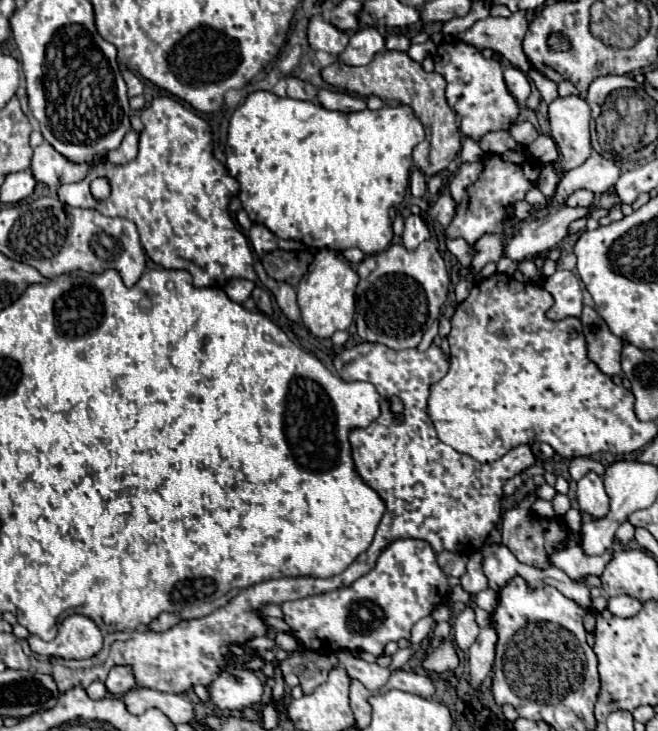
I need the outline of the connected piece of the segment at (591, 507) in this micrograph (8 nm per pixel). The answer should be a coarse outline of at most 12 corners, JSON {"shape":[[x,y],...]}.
{"shape":[[597,473],[579,483],[579,507],[605,517],[610,500]]}

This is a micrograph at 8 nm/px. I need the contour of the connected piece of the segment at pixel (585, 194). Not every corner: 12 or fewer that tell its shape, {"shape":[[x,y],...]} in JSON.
{"shape":[[581,189],[567,199],[569,207],[593,205],[591,191]]}

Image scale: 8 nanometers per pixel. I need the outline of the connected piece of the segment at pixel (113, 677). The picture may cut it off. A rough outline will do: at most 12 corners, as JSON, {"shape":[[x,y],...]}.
{"shape":[[113,667],[105,681],[109,693],[135,687],[129,667]]}

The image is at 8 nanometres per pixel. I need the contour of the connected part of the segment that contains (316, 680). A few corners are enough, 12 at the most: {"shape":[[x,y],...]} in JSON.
{"shape":[[315,651],[281,663],[299,677],[305,695],[325,683],[339,665],[335,655]]}

